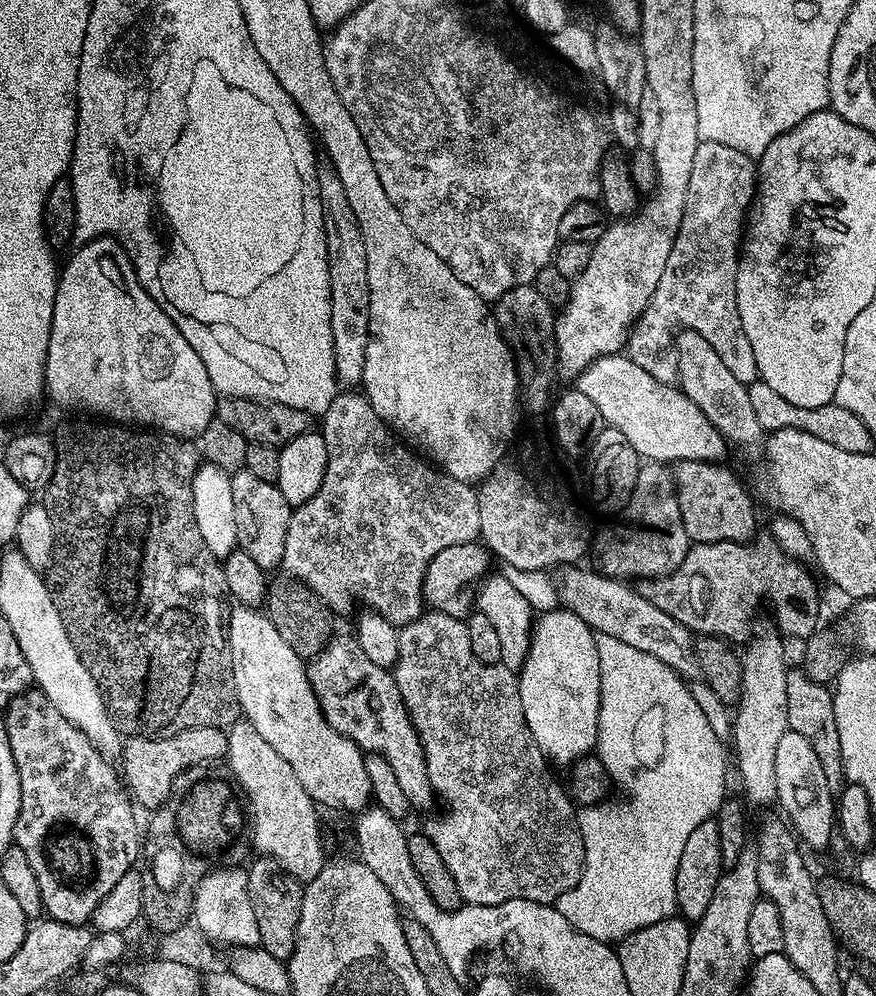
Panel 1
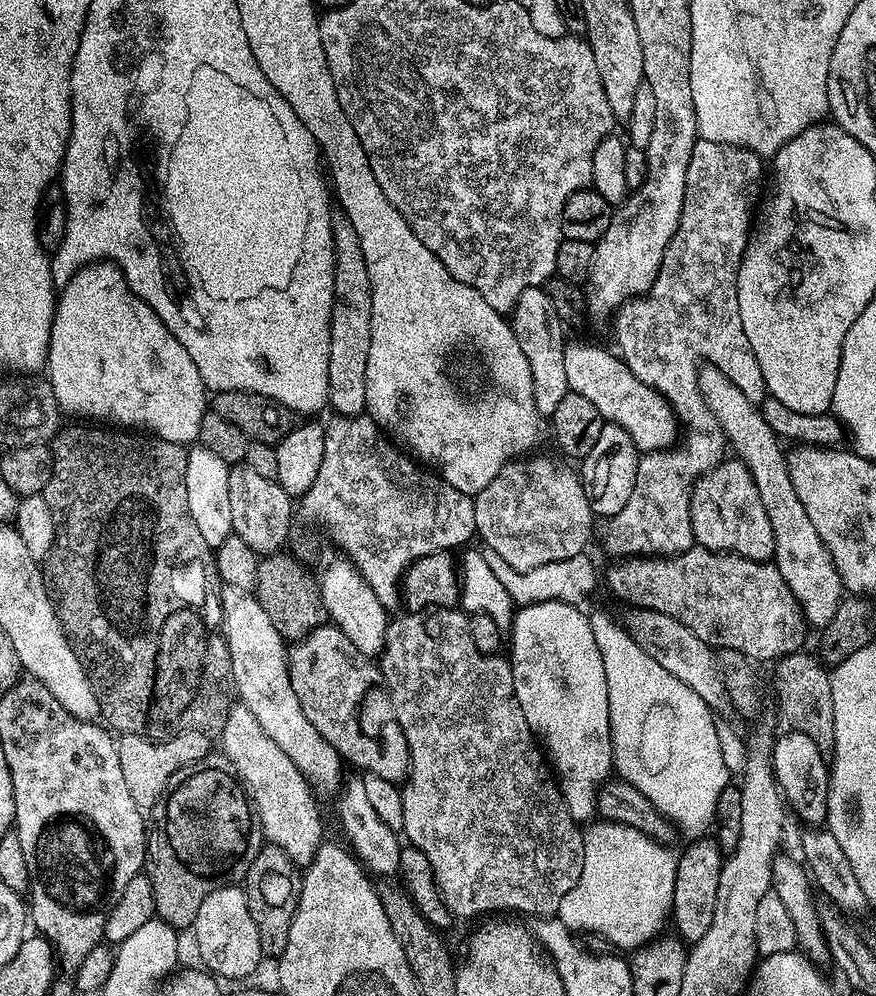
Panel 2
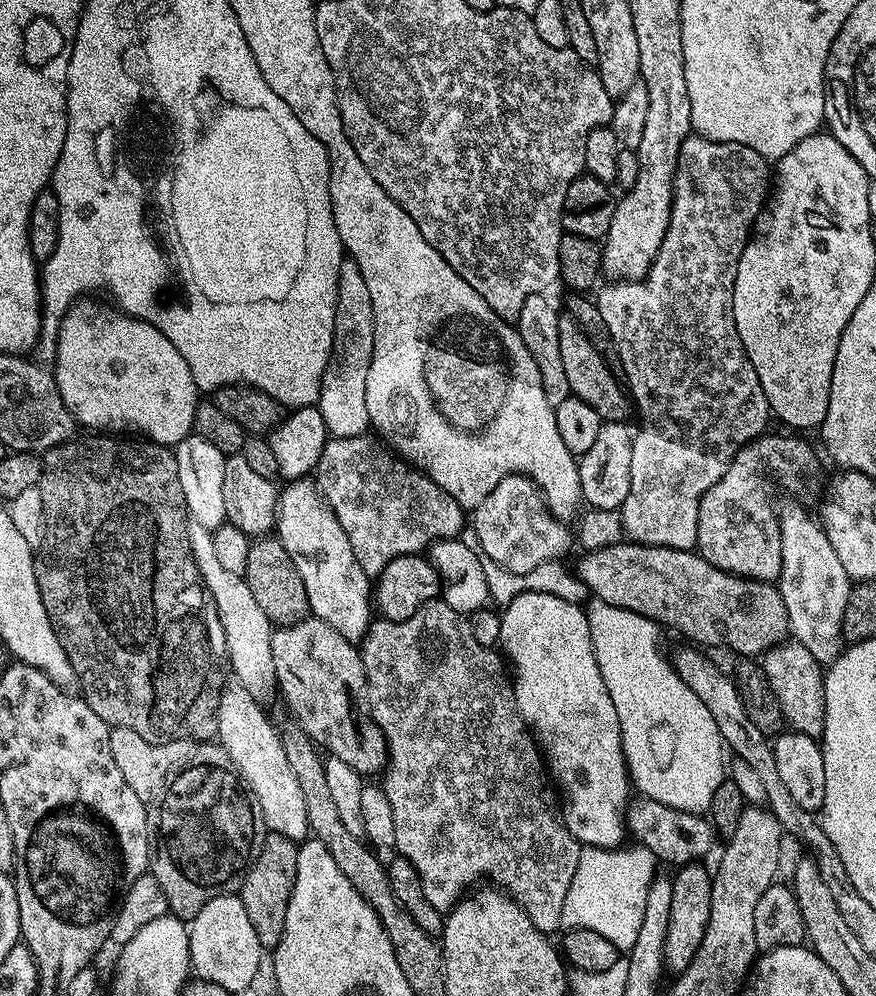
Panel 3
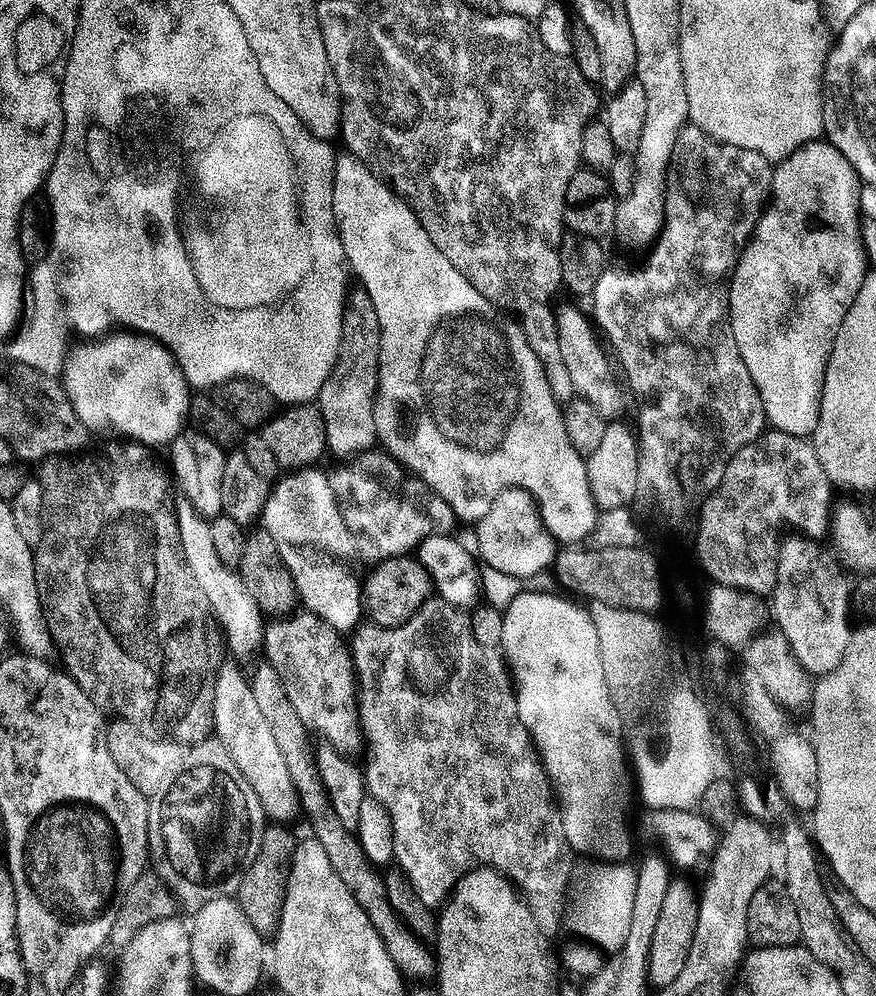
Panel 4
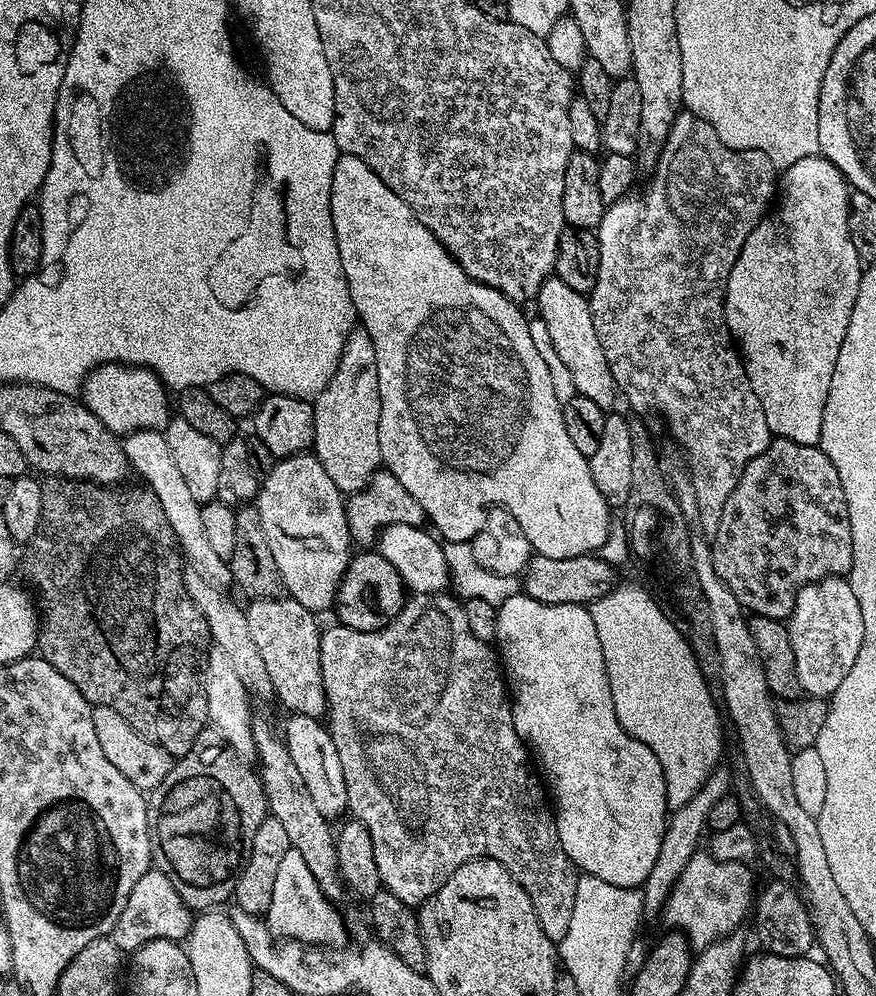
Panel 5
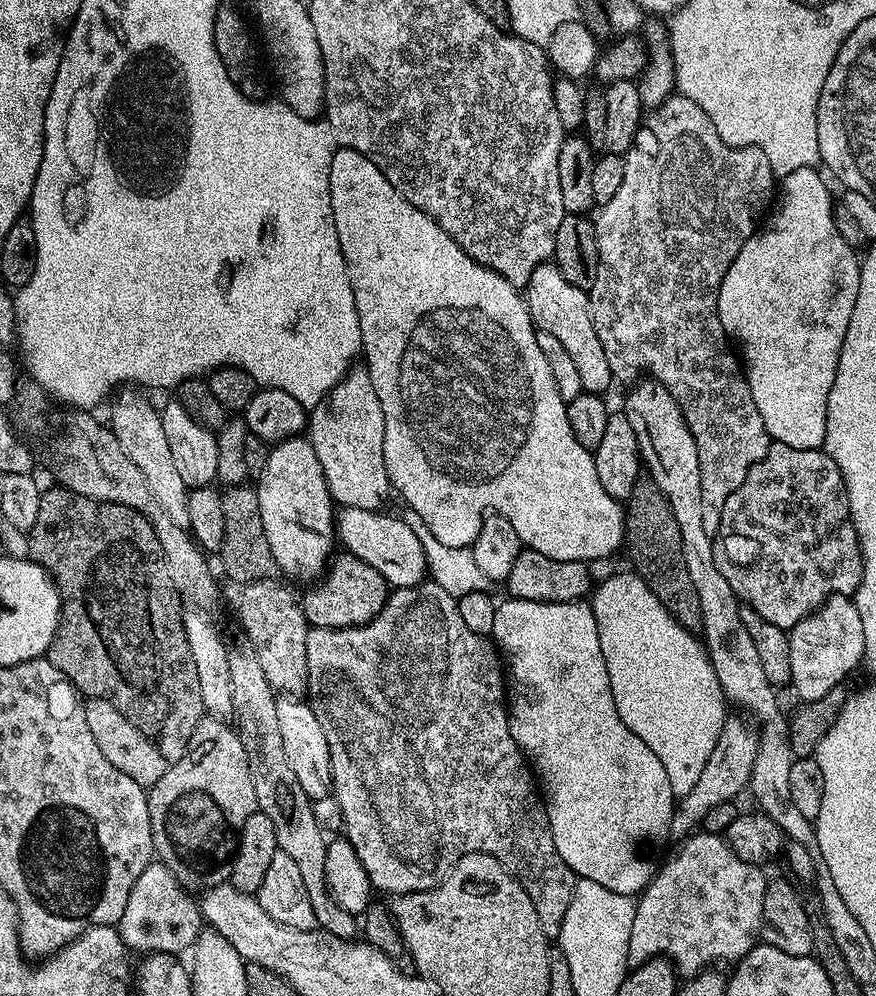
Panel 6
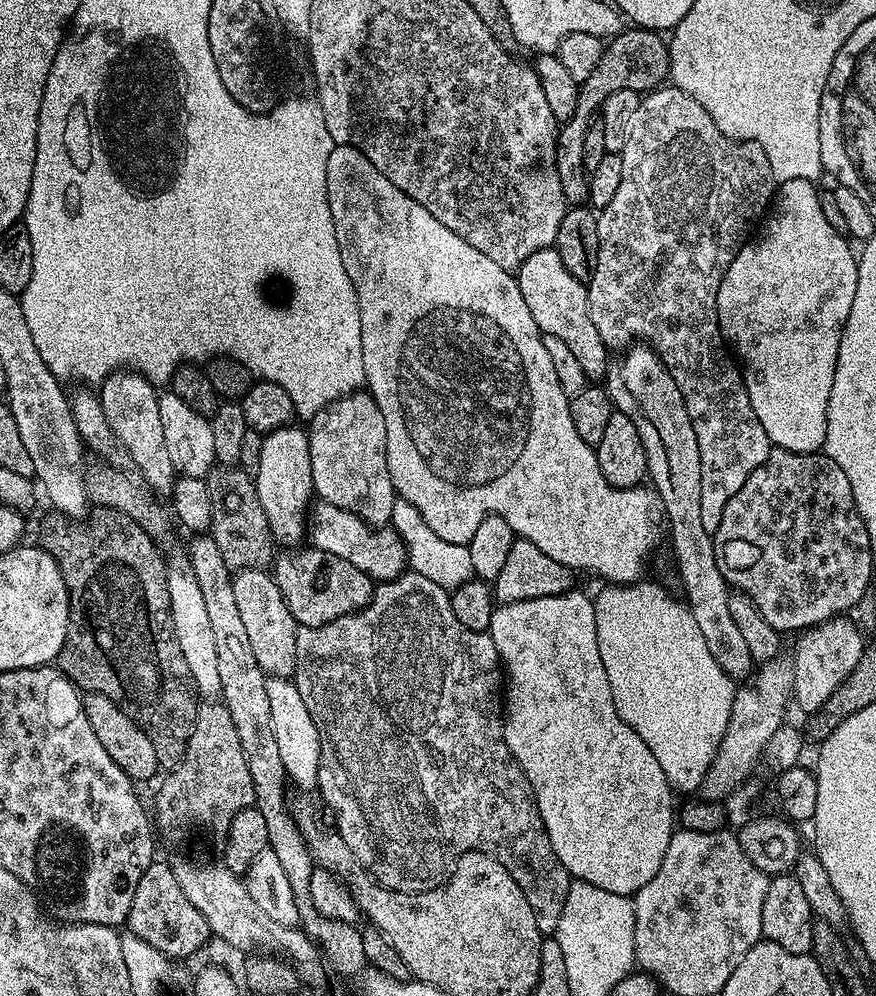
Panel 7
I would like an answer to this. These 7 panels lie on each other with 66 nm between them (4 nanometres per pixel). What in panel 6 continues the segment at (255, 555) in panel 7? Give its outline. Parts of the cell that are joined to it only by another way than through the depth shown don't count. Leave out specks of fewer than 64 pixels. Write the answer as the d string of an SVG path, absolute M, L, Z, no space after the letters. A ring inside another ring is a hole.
M247 483L238 484L235 486L228 486L220 492L220 498L222 500L222 523L226 525L226 530L224 531L224 541L220 547L218 553L218 559L224 563L224 572L232 580L237 580L237 585L243 586L254 580L270 580L277 575L278 569L276 563L274 562L274 554L270 554L270 542L266 542L266 534L262 530L262 510L258 510L258 494L256 493L255 487L249 486Z

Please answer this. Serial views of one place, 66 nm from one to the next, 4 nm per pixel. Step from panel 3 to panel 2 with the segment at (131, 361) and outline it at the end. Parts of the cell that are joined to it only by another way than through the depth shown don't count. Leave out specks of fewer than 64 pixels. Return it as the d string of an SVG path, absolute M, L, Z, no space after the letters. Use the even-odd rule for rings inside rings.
M98 260L94 264L86 265L85 268L79 268L59 289L56 298L56 313L52 319L50 342L48 343L46 378L52 384L54 398L65 413L73 412L76 418L87 418L89 421L103 422L108 426L119 426L124 430L143 430L166 442L185 446L195 445L199 441L202 418L210 408L209 389L204 387L202 374L198 374L198 366L194 366L194 358L190 358L190 354L186 354L186 346L182 346L182 342L178 342L178 338L174 338L174 334L170 334L170 330L164 325L162 318L158 318L156 311L145 300L133 294L122 270L110 260Z

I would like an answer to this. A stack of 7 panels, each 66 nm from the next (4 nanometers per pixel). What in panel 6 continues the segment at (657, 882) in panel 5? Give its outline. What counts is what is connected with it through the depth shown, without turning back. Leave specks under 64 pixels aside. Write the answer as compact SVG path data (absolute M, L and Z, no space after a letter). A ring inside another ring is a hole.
M729 715L725 719L722 730L718 734L718 742L714 742L714 751L699 776L698 782L690 794L679 797L672 813L672 821L668 827L671 839L679 842L692 835L703 825L706 814L714 810L714 806L722 806L722 802L733 802L740 791L749 787L754 766L754 754L758 750L758 732L743 715Z

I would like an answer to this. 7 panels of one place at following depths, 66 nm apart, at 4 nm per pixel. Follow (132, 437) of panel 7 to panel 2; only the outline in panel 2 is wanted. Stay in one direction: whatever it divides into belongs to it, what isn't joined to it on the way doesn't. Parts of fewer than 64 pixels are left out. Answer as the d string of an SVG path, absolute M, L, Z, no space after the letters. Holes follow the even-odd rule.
M224 584L220 590L220 614L224 641L228 643L230 650L232 678L239 703L245 704L250 710L250 714L254 714L254 718L258 718L262 730L266 730L266 734L270 734L270 738L274 738L274 742L278 742L278 746L282 746L282 750L286 750L290 762L294 762L294 766L298 766L298 770L307 778L313 789L320 791L321 788L324 792L334 791L333 793L335 793L342 784L342 775L340 776L342 757L339 752L336 752L334 746L330 746L330 742L326 742L326 738L322 738L318 734L318 730L314 730L314 726L310 726L306 714L302 714L298 696L294 694L294 690L290 686L286 642L278 634L278 630L274 630L274 622L270 622L270 614L266 614L266 610L262 610L262 606L249 589L230 584Z

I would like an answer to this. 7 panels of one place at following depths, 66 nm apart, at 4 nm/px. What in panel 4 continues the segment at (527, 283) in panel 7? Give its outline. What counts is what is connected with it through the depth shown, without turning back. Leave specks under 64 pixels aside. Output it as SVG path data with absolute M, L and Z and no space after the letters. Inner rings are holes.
M557 307L555 314L558 347L562 350L562 359L566 361L566 370L570 373L570 382L574 382L576 396L581 400L590 402L590 406L594 406L594 410L598 410L598 414L602 414L605 418L619 417L616 415L624 408L625 389L622 387L613 365L610 363L609 353L598 335L593 321L589 319L586 312L586 317L584 317L584 312L580 308ZM608 360L610 365L608 365ZM611 367L614 373L612 373ZM615 375L618 381L616 381ZM619 383L622 389L620 389Z

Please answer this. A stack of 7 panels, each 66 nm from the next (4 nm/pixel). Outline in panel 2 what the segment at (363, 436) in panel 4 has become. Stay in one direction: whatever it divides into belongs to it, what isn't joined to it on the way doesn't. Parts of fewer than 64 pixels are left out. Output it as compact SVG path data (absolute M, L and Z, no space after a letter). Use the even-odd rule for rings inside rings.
M339 210L332 214L332 237L334 238L334 302L330 318L330 366L328 367L328 404L333 413L342 416L359 416L365 411L366 402L366 362L370 358L370 322L372 321L372 291L370 290L370 270L366 270L366 258L350 226L350 218Z

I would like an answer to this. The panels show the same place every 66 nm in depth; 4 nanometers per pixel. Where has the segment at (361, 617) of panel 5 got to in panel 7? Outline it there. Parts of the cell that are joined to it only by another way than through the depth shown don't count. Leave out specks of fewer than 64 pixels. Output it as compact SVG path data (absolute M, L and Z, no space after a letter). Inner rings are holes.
M292 546L280 551L275 553L270 575L297 625L322 626L356 612L372 601L372 577L358 570L358 566L350 566L350 562L338 558L338 554L326 554L311 546Z

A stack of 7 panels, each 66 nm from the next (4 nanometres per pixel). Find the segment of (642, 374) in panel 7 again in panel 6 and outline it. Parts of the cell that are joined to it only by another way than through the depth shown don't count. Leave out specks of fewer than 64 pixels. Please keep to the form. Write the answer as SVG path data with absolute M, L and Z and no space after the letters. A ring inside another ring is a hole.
M644 378L633 383L631 388L632 393L625 398L622 411L630 418L630 426L634 426L640 459L647 475L671 501L674 519L682 534L683 557L701 602L702 643L708 653L708 661L714 666L725 701L732 703L733 700L738 707L745 708L740 710L749 717L760 719L758 750L754 754L750 781L750 793L757 804L755 807L769 816L789 841L801 843L806 850L815 853L816 829L813 821L807 820L802 810L794 806L794 798L790 798L790 766L794 757L788 740L789 717L776 701L777 689L762 671L758 646L754 646L746 626L742 626L741 601L736 599L734 590L730 590L730 582L718 574L718 566L714 566L713 536L705 533L702 523L701 495L706 491L706 477L700 473L698 446L678 402L664 384Z

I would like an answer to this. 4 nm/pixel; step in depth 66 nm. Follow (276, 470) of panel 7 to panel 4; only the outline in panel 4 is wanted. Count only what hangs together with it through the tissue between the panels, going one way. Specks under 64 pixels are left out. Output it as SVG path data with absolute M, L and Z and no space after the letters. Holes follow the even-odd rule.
M316 466L295 469L281 475L273 483L264 503L262 528L270 534L270 538L274 538L274 546L296 587L299 603L337 632L348 634L362 620L362 580L359 575L356 577L358 557L354 538L350 530L346 530L342 510L336 501L331 477L318 469Z

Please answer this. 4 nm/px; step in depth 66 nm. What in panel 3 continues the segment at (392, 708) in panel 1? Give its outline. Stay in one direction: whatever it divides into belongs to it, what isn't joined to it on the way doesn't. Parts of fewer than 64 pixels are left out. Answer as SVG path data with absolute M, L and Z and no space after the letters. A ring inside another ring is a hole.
M305 618L297 624L277 627L272 634L270 650L276 671L275 683L278 688L280 684L281 694L288 699L288 708L296 715L295 723L310 737L313 744L325 753L342 758L342 762L346 762L346 766L350 766L355 772L379 773L386 760L386 745L376 730L372 730L369 736L360 737L356 720L352 717L352 687L355 686L356 680L358 684L364 674L359 647L342 634L338 634L338 630L334 630L334 626L330 626L326 621Z

